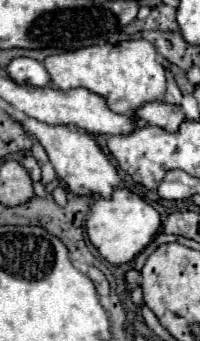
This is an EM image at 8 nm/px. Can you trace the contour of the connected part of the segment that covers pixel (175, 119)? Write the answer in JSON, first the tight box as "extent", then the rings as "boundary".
{"extent":[132,102,184,132],"boundary":[[[148,102],[142,104],[132,118],[140,124],[148,124],[148,126],[158,126],[166,132],[176,132],[180,122],[184,120],[184,112],[178,106],[172,104],[164,104],[164,102]]]}

